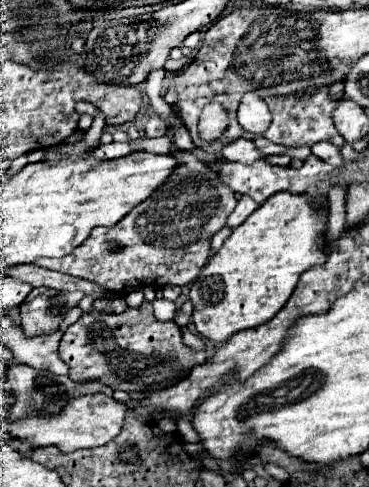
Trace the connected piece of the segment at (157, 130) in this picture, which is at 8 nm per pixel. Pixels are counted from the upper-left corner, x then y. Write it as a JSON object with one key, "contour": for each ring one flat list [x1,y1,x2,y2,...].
{"contour":[[161,116,149,118,149,122,145,126,145,138,157,138,167,132,169,132,169,122,165,118,161,118]]}

